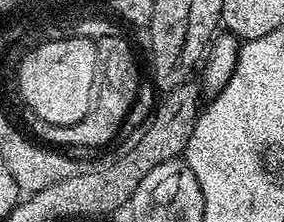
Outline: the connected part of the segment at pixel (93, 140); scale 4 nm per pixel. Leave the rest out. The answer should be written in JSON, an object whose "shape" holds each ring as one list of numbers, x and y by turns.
{"shape":[[122,35,101,37,97,40,95,45,95,91,91,94,91,105,85,118,81,118,81,122,69,126,57,126,56,124,41,126,39,116,32,108,22,109,23,120,27,123,28,128,26,131,33,134,36,141,47,146,85,146,88,150,95,150,102,144,109,143,115,135,118,137,122,133,123,123,133,106,141,83,135,52,124,40]]}

